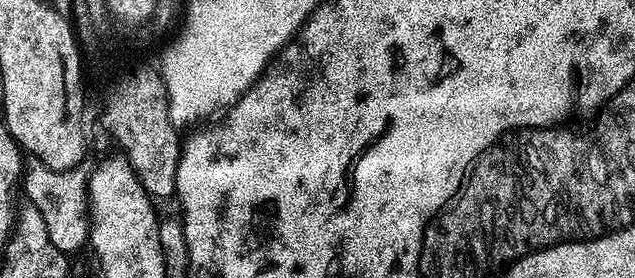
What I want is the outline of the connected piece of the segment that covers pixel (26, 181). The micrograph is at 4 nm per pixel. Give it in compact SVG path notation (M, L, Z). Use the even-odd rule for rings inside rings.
M33 155L22 160L21 189L25 191L24 198L43 216L51 243L66 255L81 248L88 240L89 177L90 172L84 166L61 172L43 165Z

